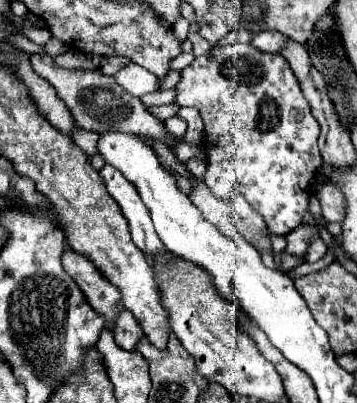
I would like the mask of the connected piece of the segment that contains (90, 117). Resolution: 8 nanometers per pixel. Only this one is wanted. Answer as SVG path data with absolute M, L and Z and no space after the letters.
M31 55L31 65L37 75L47 79L55 87L59 99L65 101L65 105L69 107L79 127L87 131L95 131L95 133L121 131L121 133L137 133L139 137L151 135L153 139L163 141L163 143L171 139L163 123L147 111L147 107L141 103L139 97L125 93L125 89L121 89L121 85L117 85L113 77L103 75L99 69L85 69L85 71L83 69L61 69L53 63L51 57L45 57L45 55Z

